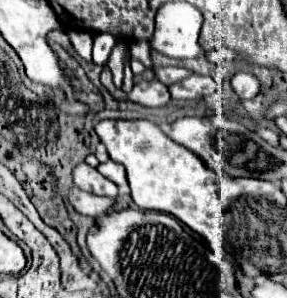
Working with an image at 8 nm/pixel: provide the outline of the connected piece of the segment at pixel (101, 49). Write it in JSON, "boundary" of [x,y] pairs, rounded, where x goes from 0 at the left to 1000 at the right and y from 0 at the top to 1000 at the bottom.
{"boundary":[[[345,111],[324,138],[324,198],[345,198],[345,218],[366,218],[373,198],[387,191],[387,171],[401,158],[408,131],[380,111]]]}

